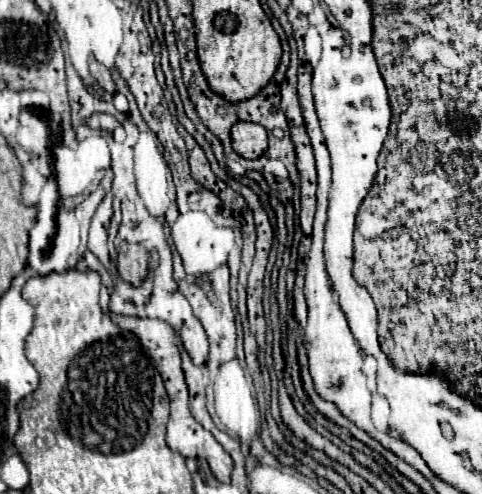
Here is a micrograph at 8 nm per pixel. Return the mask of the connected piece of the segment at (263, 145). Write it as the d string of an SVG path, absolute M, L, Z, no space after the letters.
M238 120L231 128L232 148L242 158L260 158L268 148L268 133L256 123Z

